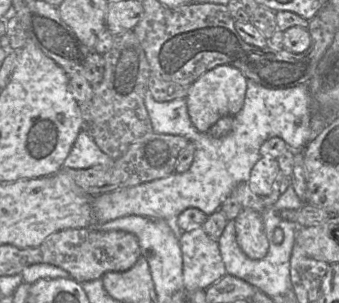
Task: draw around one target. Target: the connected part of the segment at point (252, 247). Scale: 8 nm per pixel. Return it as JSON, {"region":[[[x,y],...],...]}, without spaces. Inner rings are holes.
{"region":[[[243,208],[234,220],[236,240],[241,250],[253,260],[263,259],[268,252],[268,239],[260,212]]]}

